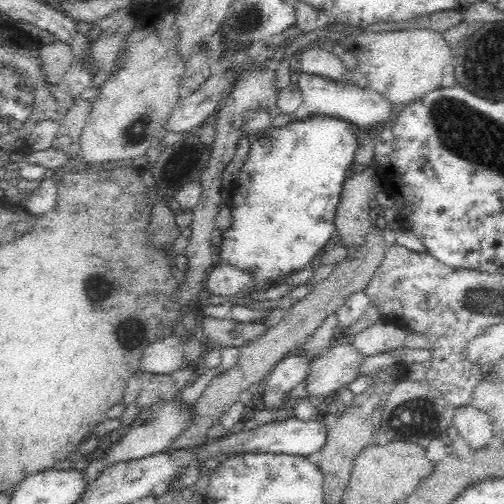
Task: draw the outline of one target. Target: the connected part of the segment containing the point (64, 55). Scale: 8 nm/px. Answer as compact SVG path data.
M52 42L39 50L42 72L46 82L57 88L63 82L63 74L75 60L72 48L64 42Z

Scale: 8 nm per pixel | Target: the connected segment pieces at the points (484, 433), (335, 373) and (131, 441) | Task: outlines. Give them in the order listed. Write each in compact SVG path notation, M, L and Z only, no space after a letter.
M462 406L456 410L451 425L455 426L459 436L465 439L472 451L484 448L493 436L493 430L488 424L488 418L484 412L475 406Z
M350 342L346 345L333 343L322 355L311 362L305 378L309 395L325 401L344 384L350 384L359 376L364 355Z
M160 400L148 408L142 408L140 414L134 418L134 422L126 427L127 430L119 443L106 450L100 460L92 460L91 464L83 470L87 484L95 482L98 475L102 474L108 466L169 451L171 442L189 425L190 421L191 412L184 403L177 404L172 400L170 402Z

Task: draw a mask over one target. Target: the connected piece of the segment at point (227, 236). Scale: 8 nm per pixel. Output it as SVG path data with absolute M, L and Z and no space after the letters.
M314 115L310 116L308 120L292 122L281 128L270 126L268 130L262 131L259 135L248 136L250 143L248 156L244 161L238 178L232 182L231 187L227 191L228 205L231 208L233 221L231 222L230 228L221 234L219 255L216 257L218 262L236 266L238 270L242 270L248 273L250 277L254 277L250 288L244 290L246 293L250 291L262 292L262 290L274 288L274 286L278 286L290 275L307 269L312 260L316 258L316 254L318 254L318 252L326 246L328 240L336 234L335 216L338 203L340 202L340 193L342 192L344 181L350 174L346 173L346 171L350 168L350 164L354 162L354 152L356 152L359 144L358 132L356 132L356 130L358 130L358 132L360 131L360 129L356 129L354 125L344 120Z

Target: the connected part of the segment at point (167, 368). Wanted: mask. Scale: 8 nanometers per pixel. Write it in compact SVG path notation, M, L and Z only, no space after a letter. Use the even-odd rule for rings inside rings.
M172 333L147 346L143 350L140 361L140 370L157 375L168 374L188 366L183 342Z

